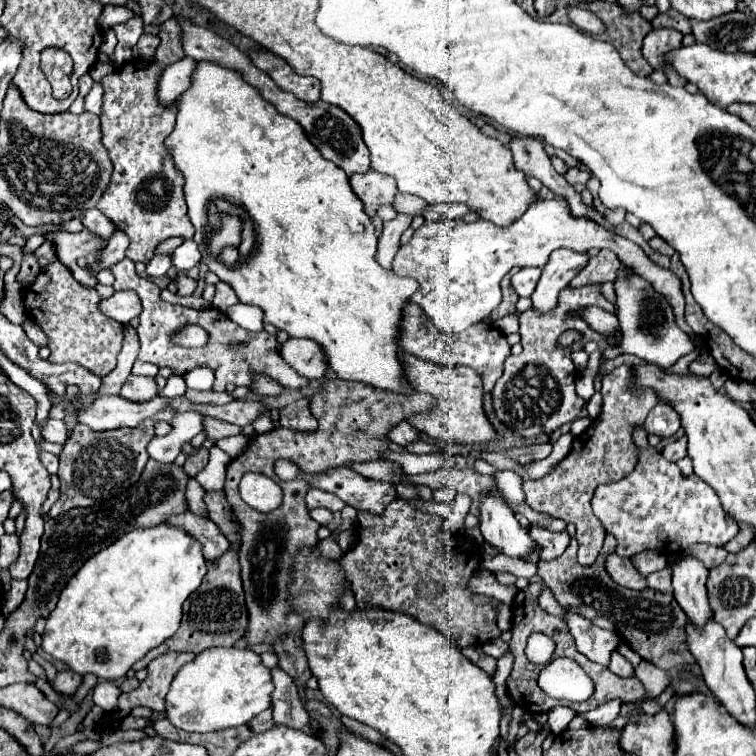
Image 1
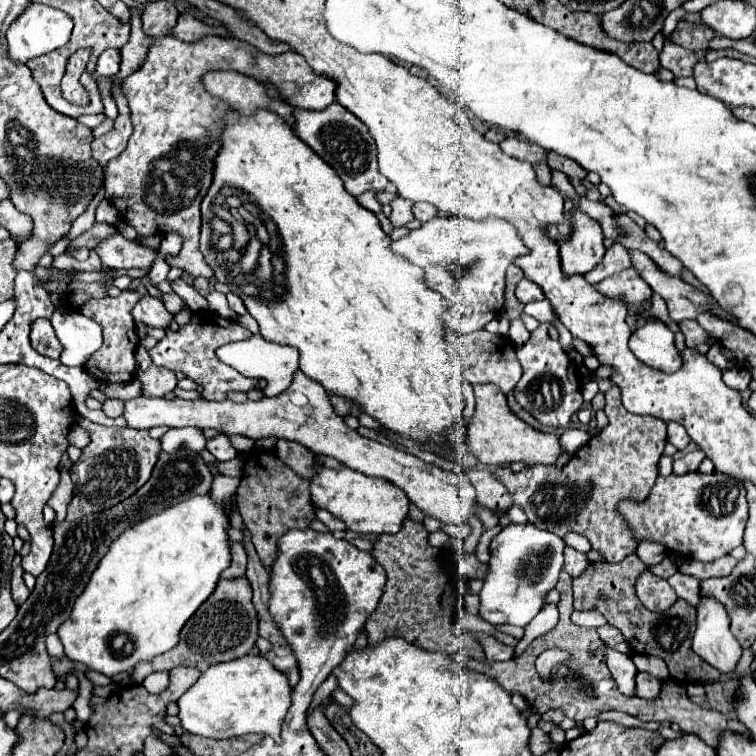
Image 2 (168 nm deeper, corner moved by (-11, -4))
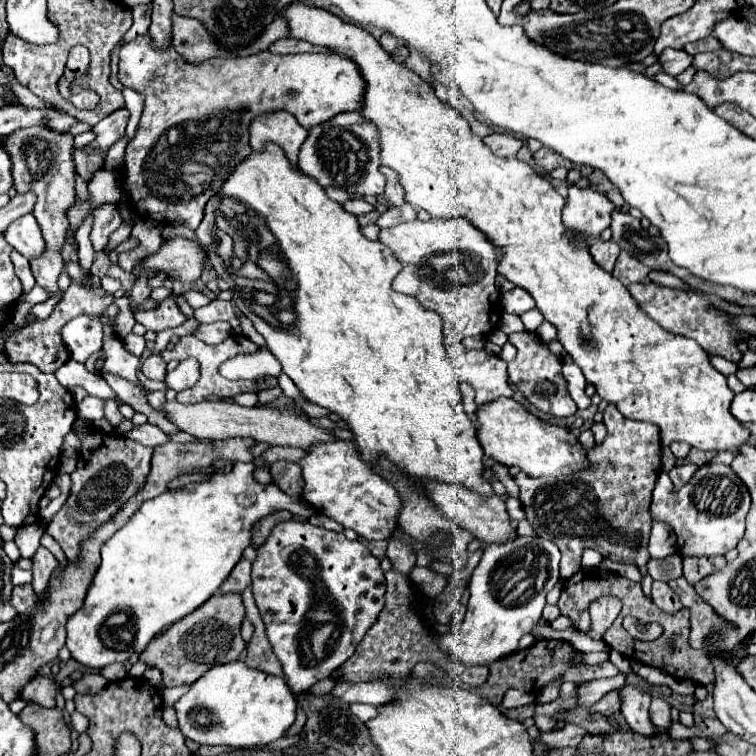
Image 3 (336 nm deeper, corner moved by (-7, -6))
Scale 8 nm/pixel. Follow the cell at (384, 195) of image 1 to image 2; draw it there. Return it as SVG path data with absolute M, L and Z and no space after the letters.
M363 192L357 196L357 202L375 214L379 214L383 210L383 204L377 200L377 192Z

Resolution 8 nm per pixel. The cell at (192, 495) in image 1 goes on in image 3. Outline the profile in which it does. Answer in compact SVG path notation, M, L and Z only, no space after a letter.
M247 588L243 594L243 604L245 604L245 610L247 610L247 618L253 622L255 626L255 632L247 644L247 656L245 656L245 664L249 668L255 668L255 670L263 670L267 674L273 674L273 676L283 676L281 672L281 664L277 660L277 656L273 654L271 650L271 644L267 640L267 634L265 634L265 626L263 626L263 620L257 612L257 606L255 606L255 600L253 600L253 592L251 588Z

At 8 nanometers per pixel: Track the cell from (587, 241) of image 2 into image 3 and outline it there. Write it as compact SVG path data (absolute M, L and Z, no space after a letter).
M569 186L569 198L563 208L563 222L567 228L579 234L579 240L587 244L589 238L599 236L611 224L611 212L615 204L607 198L607 194L593 188L577 188Z

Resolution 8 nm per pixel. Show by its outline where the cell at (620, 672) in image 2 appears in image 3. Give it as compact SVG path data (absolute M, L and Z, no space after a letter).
M633 686L623 688L621 714L625 716L631 730L637 734L643 734L643 736L657 736L659 732L655 730L655 726L649 720L649 704L651 704L649 694L645 694Z

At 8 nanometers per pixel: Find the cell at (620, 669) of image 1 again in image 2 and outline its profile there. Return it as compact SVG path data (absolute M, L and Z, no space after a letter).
M637 672L635 676L635 694L643 696L643 698L655 698L655 694L659 694L661 690L661 680L657 680L655 676L647 674L647 672Z

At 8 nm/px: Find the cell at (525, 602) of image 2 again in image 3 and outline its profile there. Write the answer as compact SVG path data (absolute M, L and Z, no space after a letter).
M519 536L507 544L485 546L483 556L469 580L471 598L467 606L467 616L457 630L453 630L451 634L441 634L439 638L441 652L445 652L451 658L451 662L463 666L489 666L491 662L515 652L519 648L521 636L529 634L541 618L545 596L559 580L559 560L561 560L559 548L551 540L543 540L539 536L535 538Z

